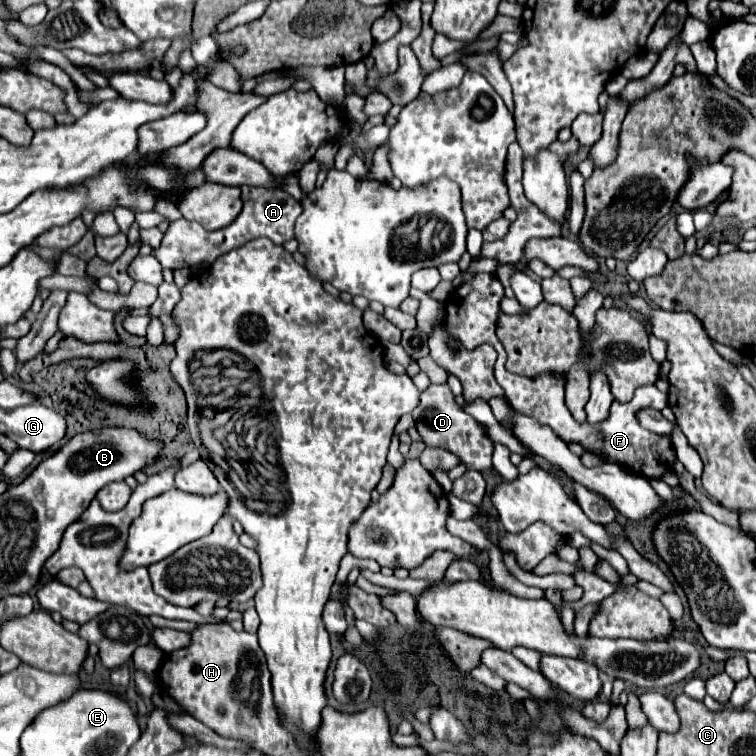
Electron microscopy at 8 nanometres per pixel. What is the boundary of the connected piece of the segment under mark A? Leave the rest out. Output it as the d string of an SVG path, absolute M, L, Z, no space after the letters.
M245 186L241 188L241 200L243 200L241 214L221 230L209 232L209 230L203 230L197 222L189 222L185 218L171 222L165 232L165 240L161 242L161 248L153 250L161 266L169 270L179 270L187 266L197 266L201 262L213 264L213 260L217 260L221 254L233 248L239 248L241 244L261 236L271 238L275 244L285 244L295 238L295 220L299 218L303 208L301 208L301 202L295 200L291 194L277 188Z

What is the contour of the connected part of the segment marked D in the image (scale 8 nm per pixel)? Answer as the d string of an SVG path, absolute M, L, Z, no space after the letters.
M431 384L425 392L421 392L421 402L419 406L411 412L415 418L415 426L423 438L423 442L427 446L443 446L447 450L451 450L453 454L457 454L461 458L461 462L467 464L467 470L491 470L491 454L493 454L493 444L491 440L481 434L479 424L461 410L461 406L453 400L453 392L449 390L447 384L435 386Z

